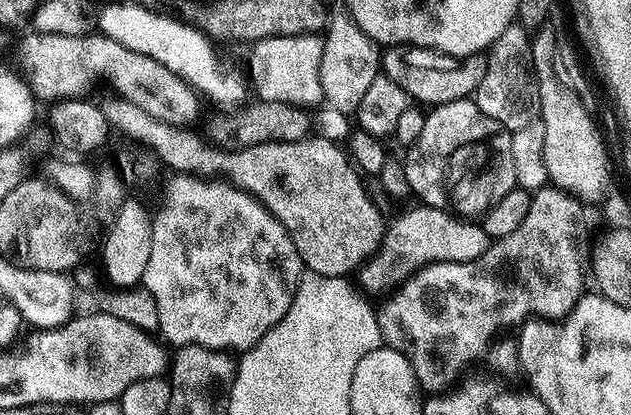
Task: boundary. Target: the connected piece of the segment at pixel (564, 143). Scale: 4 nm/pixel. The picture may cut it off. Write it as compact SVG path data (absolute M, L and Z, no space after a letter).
M548 24L541 26L532 35L533 67L539 79L539 96L541 97L541 113L539 120L545 129L543 136L543 156L547 164L547 172L552 185L558 190L566 190L574 194L582 203L600 203L601 189L605 186L605 158L601 152L600 142L593 132L593 126L585 117L577 98L569 96L569 92L559 88L559 80L551 78L551 60L557 60L557 38Z

